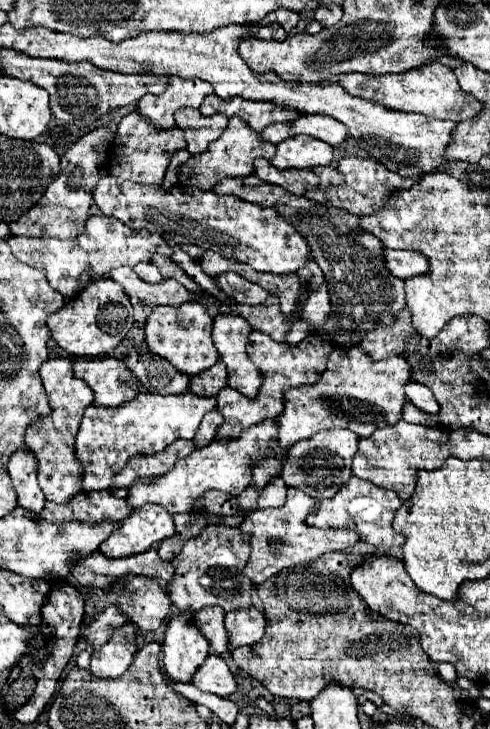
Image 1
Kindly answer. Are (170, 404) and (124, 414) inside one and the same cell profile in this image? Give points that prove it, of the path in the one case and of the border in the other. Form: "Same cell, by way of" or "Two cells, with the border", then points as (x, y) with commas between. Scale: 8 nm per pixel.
Same cell, by way of (138, 418)

